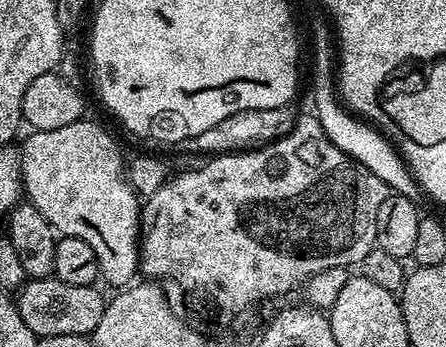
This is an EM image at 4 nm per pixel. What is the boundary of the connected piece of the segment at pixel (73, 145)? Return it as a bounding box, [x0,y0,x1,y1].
[19,117,142,289]

